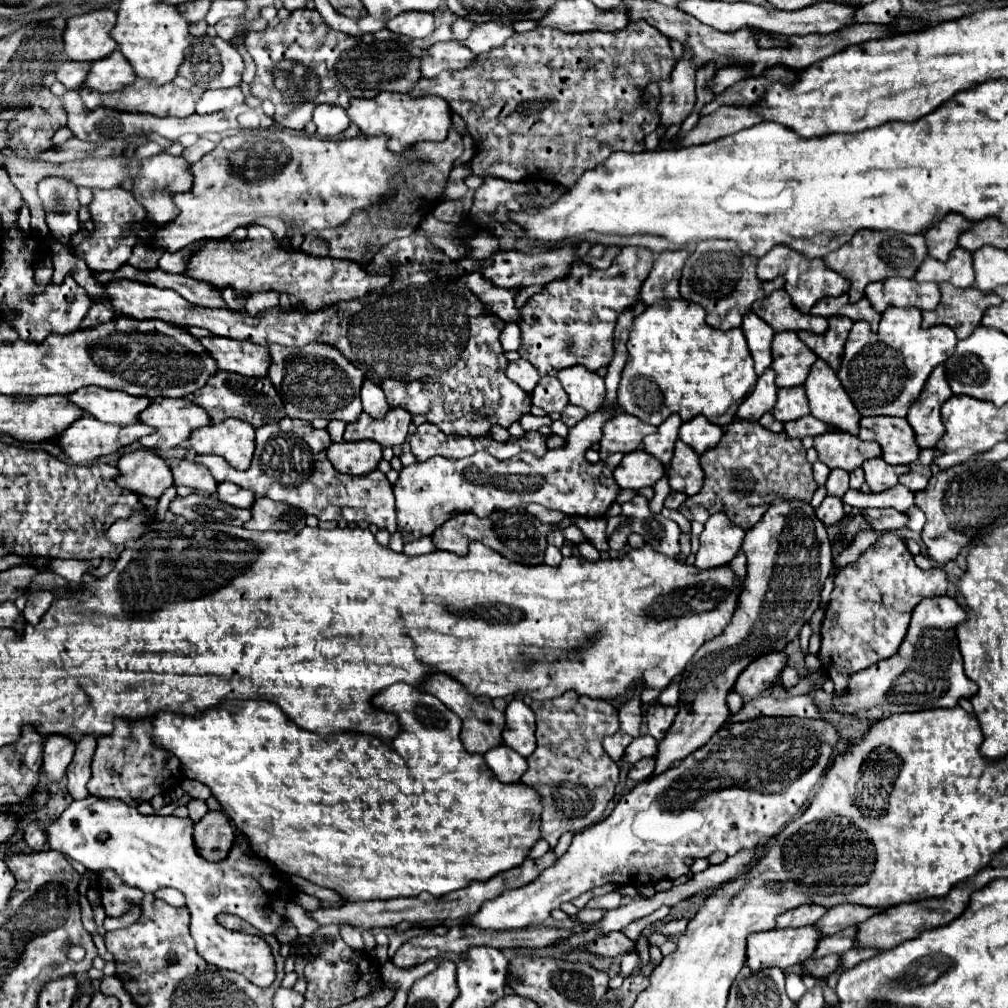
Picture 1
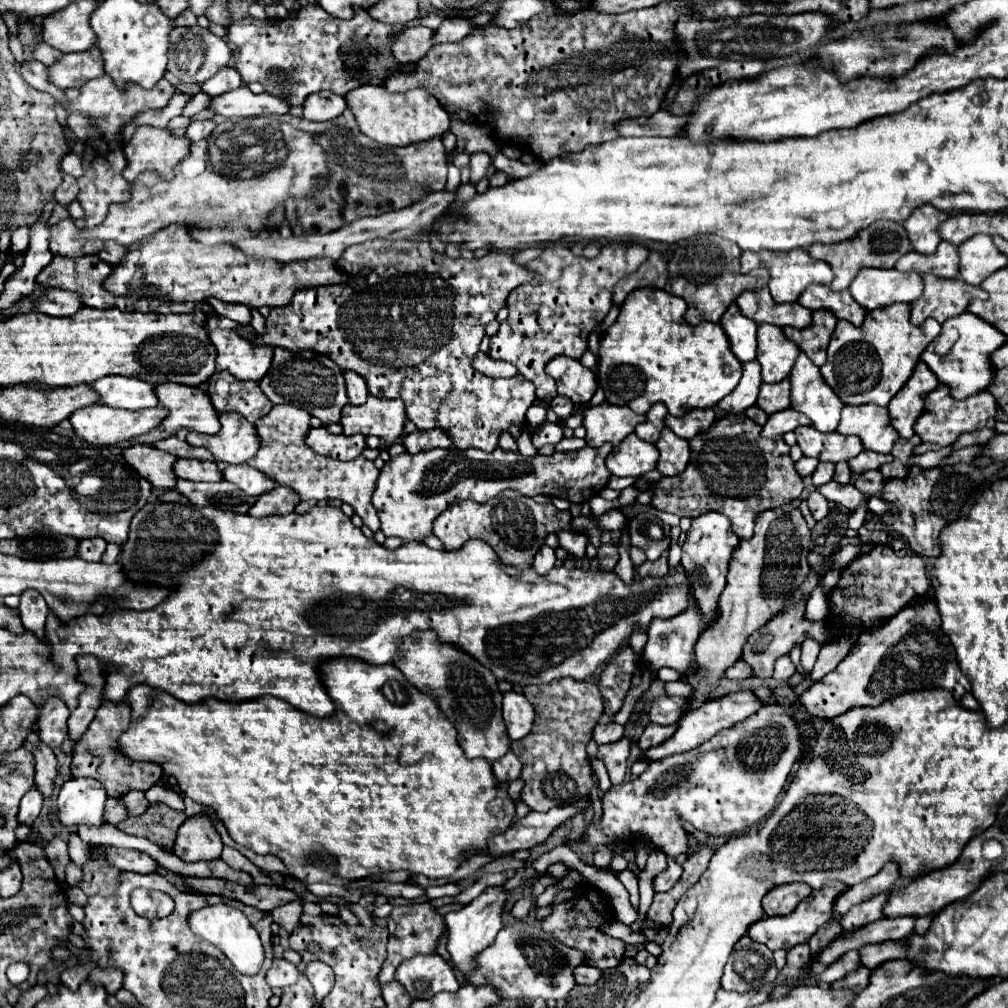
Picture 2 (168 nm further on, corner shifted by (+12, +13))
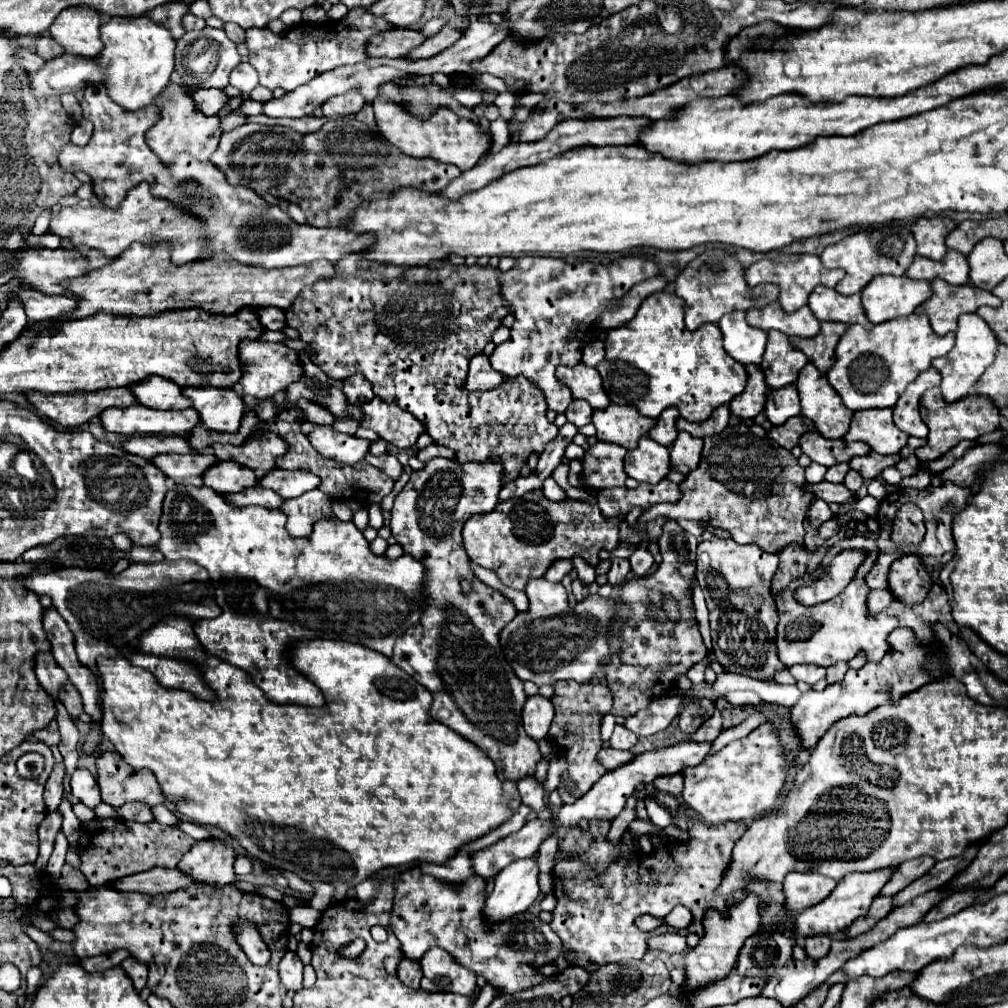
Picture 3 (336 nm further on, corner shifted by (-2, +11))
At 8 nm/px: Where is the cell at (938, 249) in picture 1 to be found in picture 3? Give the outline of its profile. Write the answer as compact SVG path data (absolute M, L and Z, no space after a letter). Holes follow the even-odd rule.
M941 216L917 218L911 226L911 232L915 236L919 256L925 256L931 260L941 260L945 256L945 252L947 252L945 236L949 234L949 230L943 224Z

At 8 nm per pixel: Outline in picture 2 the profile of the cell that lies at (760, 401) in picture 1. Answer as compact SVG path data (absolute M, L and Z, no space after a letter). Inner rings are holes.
M757 360L745 362L739 386L731 394L727 394L717 406L725 412L739 414L757 402L759 386L761 386L761 364Z

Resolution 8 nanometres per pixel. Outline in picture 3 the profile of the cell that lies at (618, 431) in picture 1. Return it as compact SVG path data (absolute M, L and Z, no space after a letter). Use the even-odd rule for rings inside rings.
M609 404L603 410L593 410L593 424L597 428L597 440L633 450L637 440L655 426L655 420L641 416L637 408Z

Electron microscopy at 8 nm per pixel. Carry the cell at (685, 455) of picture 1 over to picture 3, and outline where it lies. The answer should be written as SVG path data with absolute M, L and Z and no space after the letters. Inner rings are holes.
M679 432L677 440L669 448L671 450L671 470L683 472L683 474L695 470L701 458L701 448L703 448L701 438L691 436L689 432Z

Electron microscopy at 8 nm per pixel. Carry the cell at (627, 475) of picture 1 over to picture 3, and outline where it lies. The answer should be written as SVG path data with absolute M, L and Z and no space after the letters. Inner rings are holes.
M649 436L639 440L635 450L629 450L625 456L625 472L629 478L647 484L659 484L669 474L669 450Z

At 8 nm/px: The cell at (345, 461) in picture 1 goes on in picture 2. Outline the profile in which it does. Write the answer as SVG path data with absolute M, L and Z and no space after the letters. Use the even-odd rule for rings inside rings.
M311 428L309 434L305 436L305 442L319 454L337 458L337 460L353 460L361 456L365 450L365 436L363 434L353 434L353 436L335 436L329 434L325 428Z

